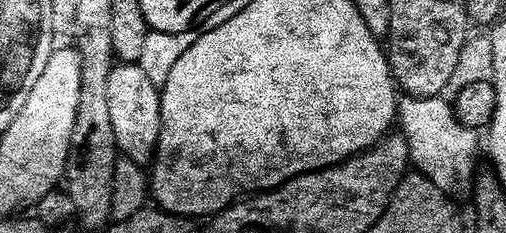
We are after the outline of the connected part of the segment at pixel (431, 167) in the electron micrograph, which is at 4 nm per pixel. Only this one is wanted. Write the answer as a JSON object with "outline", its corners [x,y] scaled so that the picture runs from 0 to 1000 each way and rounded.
{"outline":[[[796,408],[785,433],[783,515],[791,524],[791,567],[798,579],[808,635],[808,691],[832,751],[844,760],[864,811],[879,833],[895,828],[889,803],[893,773],[893,687],[901,687],[901,618],[917,584],[913,536],[899,498],[899,476],[877,429],[875,408],[818,416]]]}

